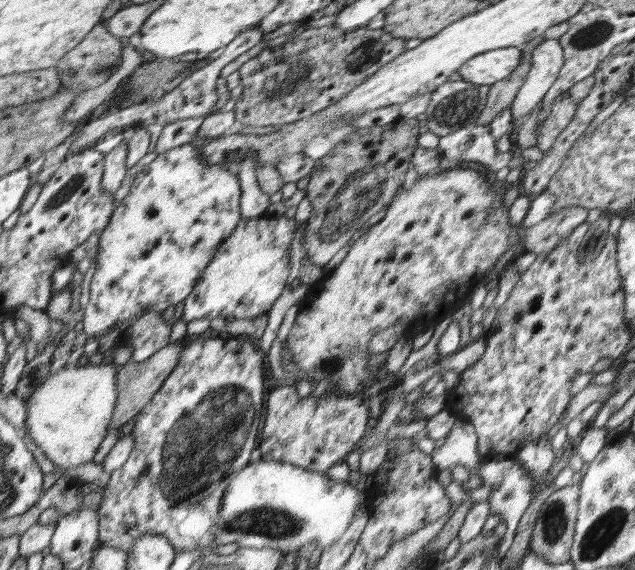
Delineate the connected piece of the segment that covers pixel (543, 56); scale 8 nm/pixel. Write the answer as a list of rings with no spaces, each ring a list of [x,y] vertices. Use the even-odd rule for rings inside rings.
[[[544,39],[532,51],[529,74],[525,77],[512,103],[512,134],[524,125],[532,109],[543,101],[546,92],[556,81],[563,64],[564,53],[559,39]]]

